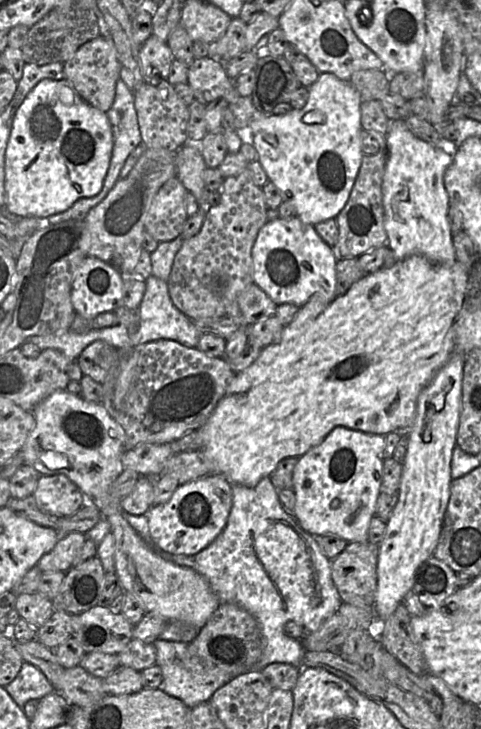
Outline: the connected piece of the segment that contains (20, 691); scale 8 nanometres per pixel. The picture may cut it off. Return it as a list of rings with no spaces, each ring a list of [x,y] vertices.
[[[23,663],[15,679],[5,689],[21,707],[31,699],[41,699],[54,691],[45,674],[33,664]]]

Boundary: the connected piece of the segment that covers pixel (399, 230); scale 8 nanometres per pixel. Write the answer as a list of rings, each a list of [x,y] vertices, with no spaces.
[[[404,119],[390,121],[385,134],[387,162],[382,183],[385,230],[387,246],[393,251],[396,261],[411,255],[422,255],[440,265],[457,262],[453,246],[452,232],[448,220],[450,199],[444,184],[444,174],[451,165],[454,154],[448,153],[433,144],[416,137],[406,126]]]

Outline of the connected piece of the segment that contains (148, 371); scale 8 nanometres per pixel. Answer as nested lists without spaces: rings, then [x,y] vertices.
[[[173,340],[137,346],[138,362],[122,407],[112,407],[112,418],[125,433],[125,446],[170,443],[199,429],[226,395],[235,372],[223,358],[210,357],[197,348]]]

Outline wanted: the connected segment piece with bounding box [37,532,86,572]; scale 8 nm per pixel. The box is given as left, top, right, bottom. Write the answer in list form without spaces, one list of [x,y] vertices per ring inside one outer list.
[[[79,532],[60,536],[54,548],[40,558],[38,567],[43,571],[67,572],[85,540],[86,535]]]

